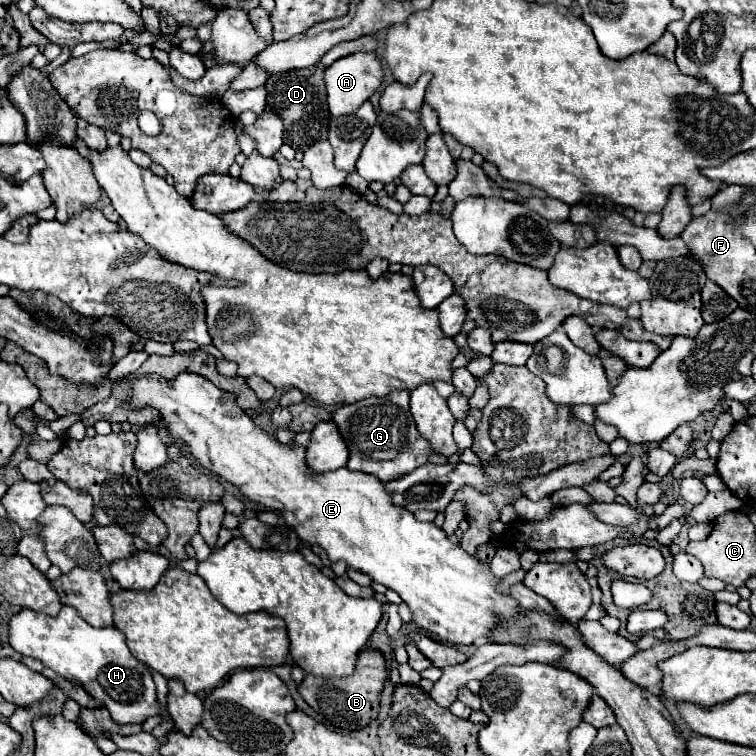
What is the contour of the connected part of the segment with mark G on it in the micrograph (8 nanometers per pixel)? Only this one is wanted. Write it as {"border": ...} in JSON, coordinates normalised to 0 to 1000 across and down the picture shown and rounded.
{"border":[[[516,517],[511,525],[487,525],[466,536],[450,536],[439,557],[444,560],[452,581],[460,589],[460,620],[497,628],[505,639],[545,626],[550,618],[566,612],[571,602],[569,586],[553,573],[548,552],[540,538],[542,517]]]}

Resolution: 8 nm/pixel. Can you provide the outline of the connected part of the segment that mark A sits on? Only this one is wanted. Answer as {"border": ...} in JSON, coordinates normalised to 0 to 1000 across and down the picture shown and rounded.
{"border":[[[466,70],[444,83],[439,83],[429,94],[429,112],[431,112],[431,136],[442,155],[471,149],[471,144],[489,131],[489,126],[505,110],[505,86],[495,70]]]}

